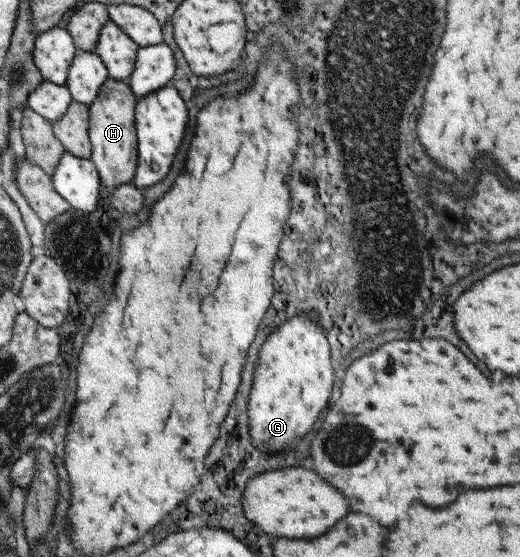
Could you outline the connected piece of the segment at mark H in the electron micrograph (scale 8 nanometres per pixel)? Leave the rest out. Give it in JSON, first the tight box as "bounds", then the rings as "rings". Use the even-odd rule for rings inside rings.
{"bounds":[89,78,138,188],"rings":[[[109,78],[102,84],[98,99],[89,105],[91,159],[96,166],[104,188],[118,188],[131,184],[138,167],[138,141],[135,128],[135,106],[138,96],[126,81]]]}

